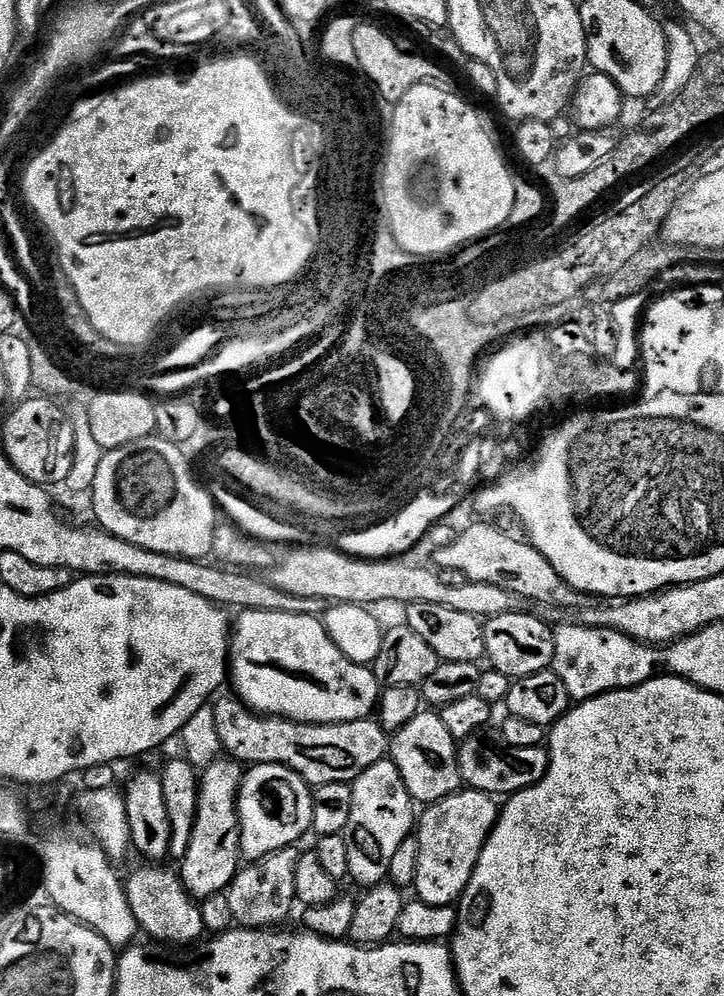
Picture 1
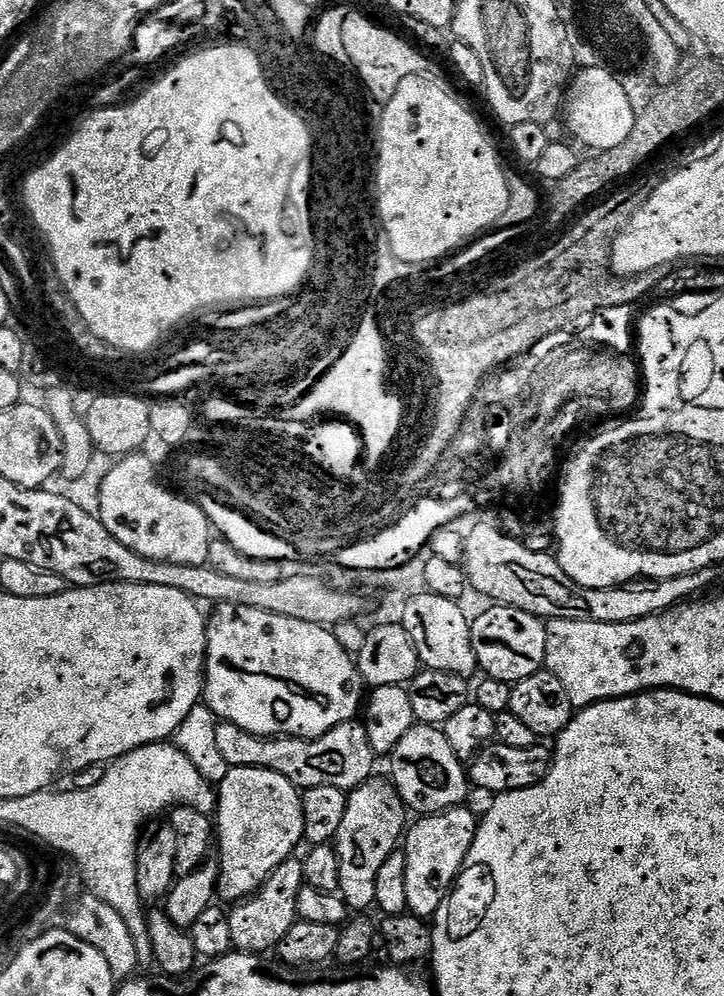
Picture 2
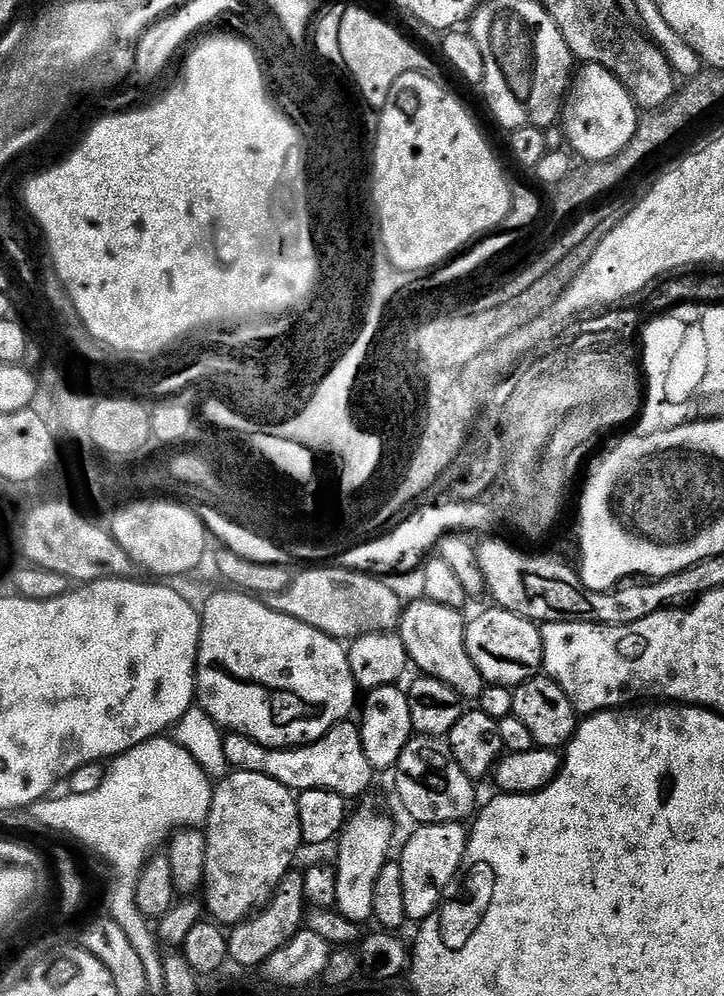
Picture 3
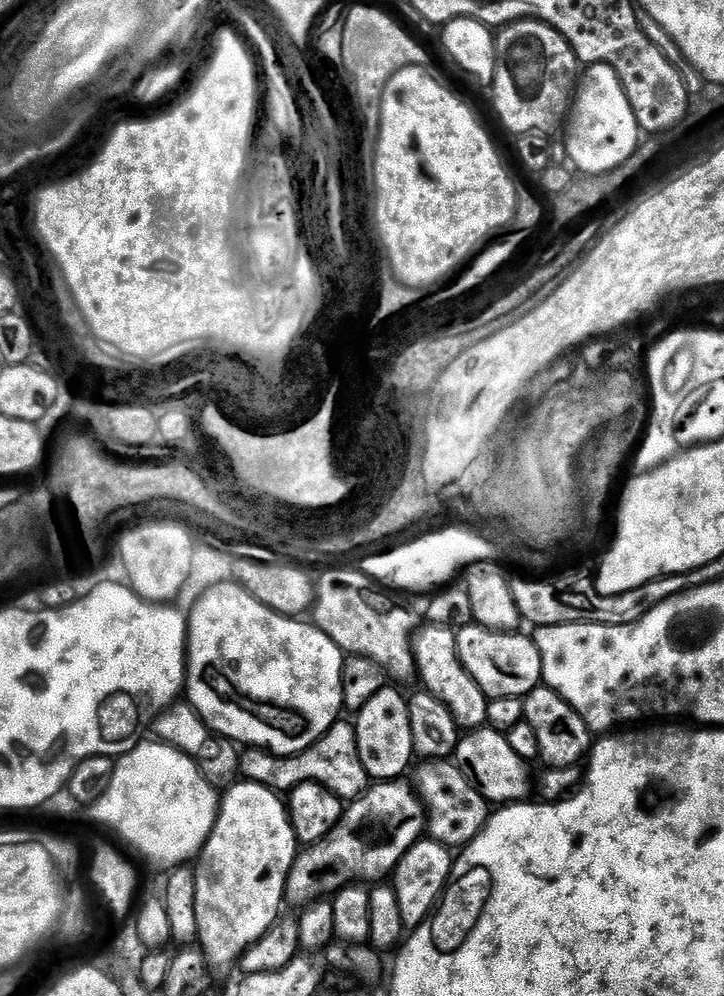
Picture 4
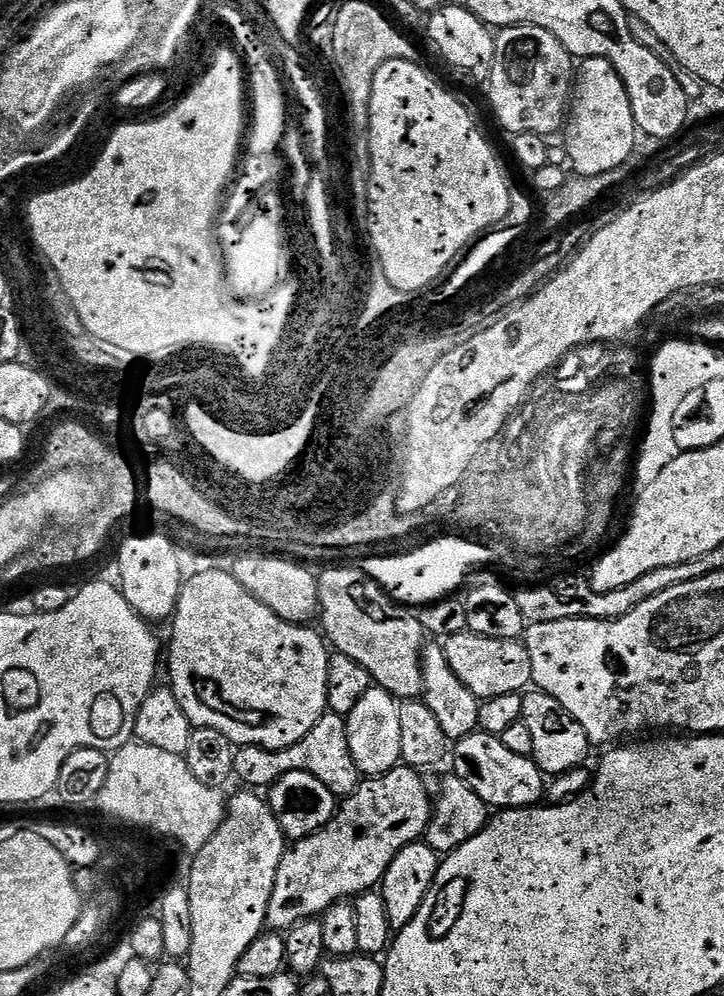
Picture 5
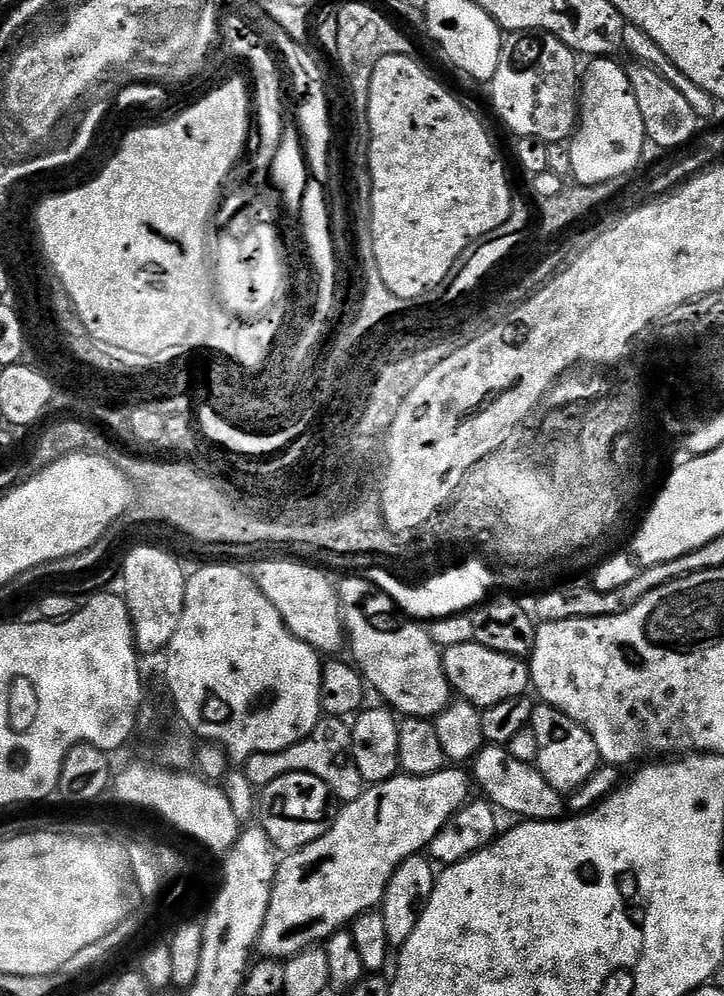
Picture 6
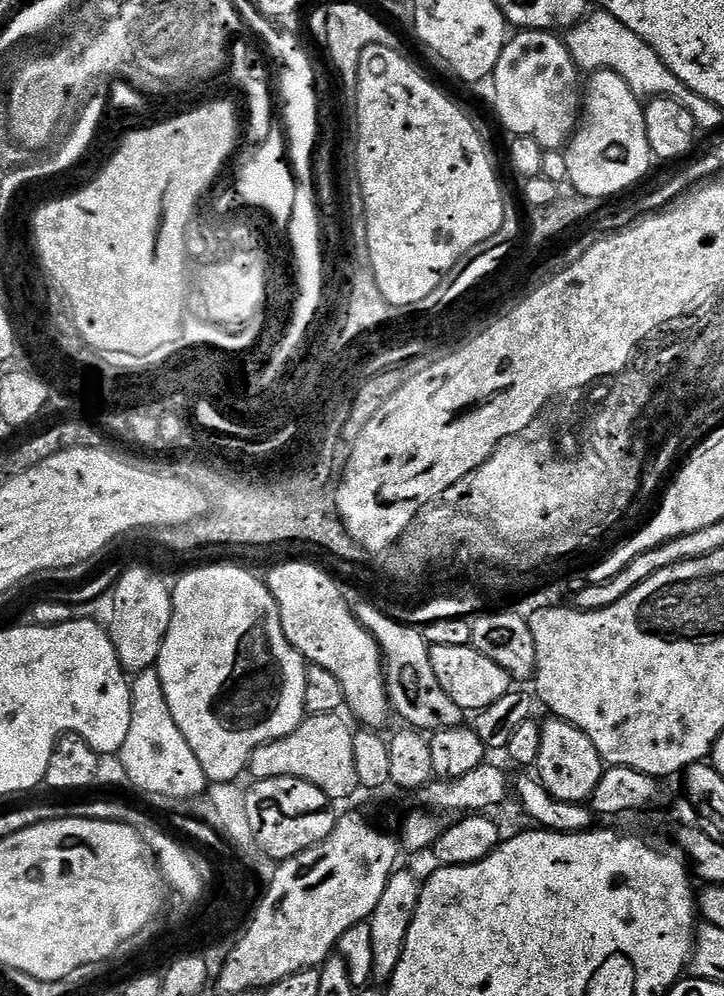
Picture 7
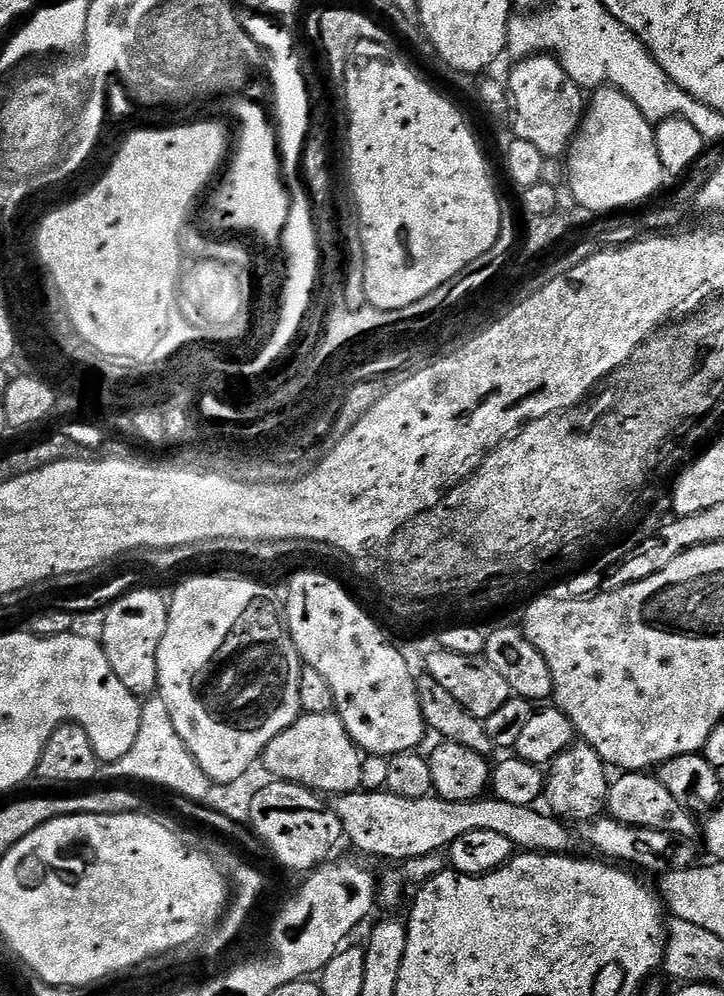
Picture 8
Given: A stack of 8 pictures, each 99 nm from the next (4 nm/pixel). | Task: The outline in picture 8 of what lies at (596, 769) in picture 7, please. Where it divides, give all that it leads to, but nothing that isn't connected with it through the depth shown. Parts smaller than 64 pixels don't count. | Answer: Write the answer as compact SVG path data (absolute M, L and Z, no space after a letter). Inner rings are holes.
M571 744L547 769L543 795L543 799L548 800L547 811L565 822L595 820L605 811L608 802L610 775L607 771L603 758L589 744Z

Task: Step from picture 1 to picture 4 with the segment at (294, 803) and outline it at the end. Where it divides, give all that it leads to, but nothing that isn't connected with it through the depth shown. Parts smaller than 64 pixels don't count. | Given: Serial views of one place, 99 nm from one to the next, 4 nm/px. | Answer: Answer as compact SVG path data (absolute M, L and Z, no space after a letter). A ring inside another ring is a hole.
M241 779L220 796L216 825L194 864L196 935L213 965L239 961L241 953L276 923L297 855L298 841L281 793Z

